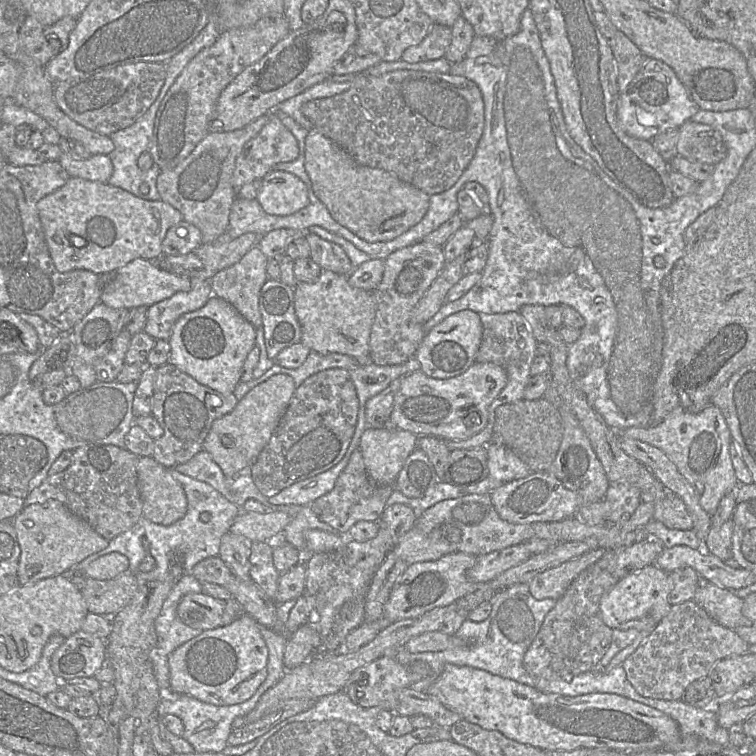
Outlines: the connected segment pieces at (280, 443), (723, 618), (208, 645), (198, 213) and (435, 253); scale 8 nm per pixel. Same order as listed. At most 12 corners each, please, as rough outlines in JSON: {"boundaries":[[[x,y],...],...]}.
{"boundaries":[[[350,372],[295,390],[251,466],[267,498],[334,467],[358,418]],[[702,581],[693,601],[718,624],[749,626],[743,599]],[[244,613],[168,656],[170,691],[213,705],[267,677],[260,624]],[[271,113],[209,133],[160,171],[161,200],[200,230],[226,233],[236,159]],[[421,241],[395,251],[374,290],[369,356],[401,365],[426,336],[413,312],[446,261]]]}

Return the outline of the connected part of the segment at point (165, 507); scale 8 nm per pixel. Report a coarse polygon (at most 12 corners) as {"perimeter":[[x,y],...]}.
{"perimeter":[[139,457],[143,516],[163,526],[182,519],[187,497],[169,469]]}

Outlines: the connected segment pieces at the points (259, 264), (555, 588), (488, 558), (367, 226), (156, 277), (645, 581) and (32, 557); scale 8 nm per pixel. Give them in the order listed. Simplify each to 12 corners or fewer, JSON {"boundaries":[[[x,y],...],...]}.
{"boundaries":[[[255,246],[211,279],[256,329],[269,261]],[[594,549],[536,575],[536,600],[558,600],[606,549]],[[525,543],[477,557],[466,576],[488,583],[532,555]],[[312,128],[305,170],[332,218],[370,243],[418,224],[430,196],[358,164]],[[138,258],[111,275],[100,302],[149,307],[190,289],[155,261]],[[654,564],[602,596],[611,629],[653,630],[671,609],[671,580]],[[58,500],[14,519],[19,585],[63,575],[109,541]]]}

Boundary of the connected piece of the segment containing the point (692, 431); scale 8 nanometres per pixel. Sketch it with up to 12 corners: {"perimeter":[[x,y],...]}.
{"perimeter":[[712,403],[616,432],[663,451],[710,516],[738,486]]}

